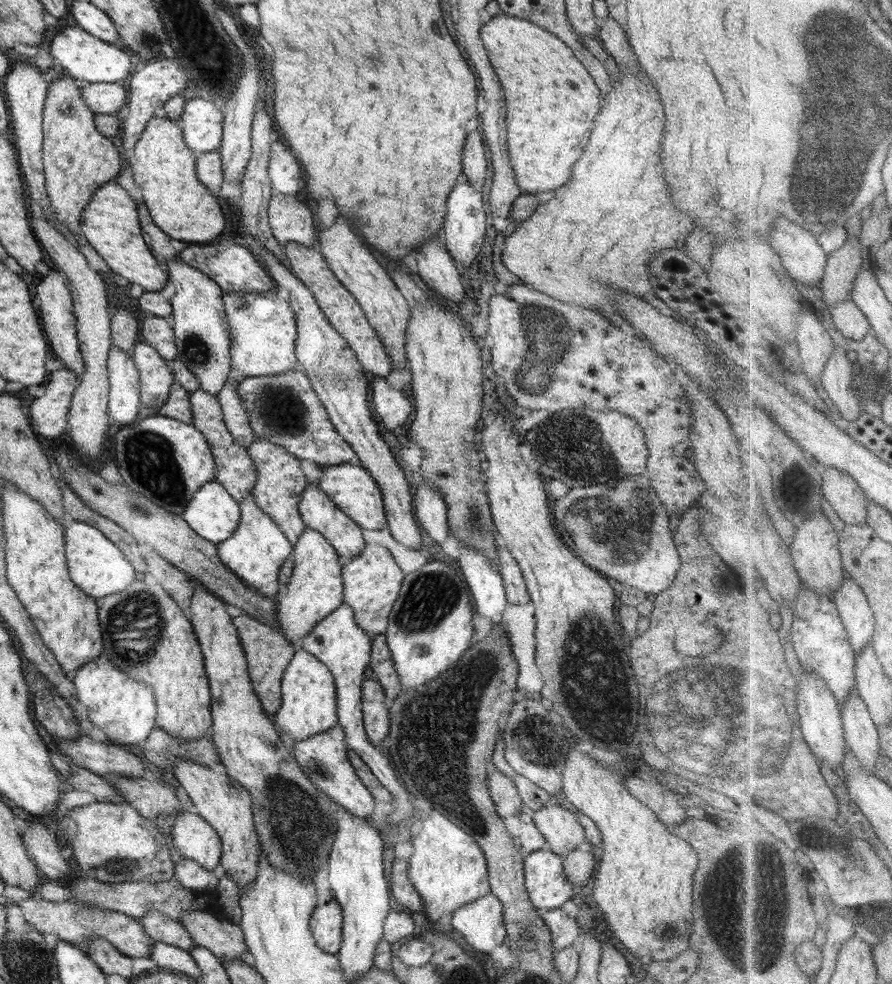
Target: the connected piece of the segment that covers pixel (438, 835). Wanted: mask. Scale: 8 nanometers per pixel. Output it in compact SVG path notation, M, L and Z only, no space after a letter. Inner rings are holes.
M440 813L428 816L422 830L413 841L414 854L408 861L408 878L420 897L425 918L438 921L444 912L458 908L491 892L487 873L487 860L474 837L459 828Z

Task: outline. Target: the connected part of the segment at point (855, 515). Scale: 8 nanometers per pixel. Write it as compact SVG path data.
M838 467L822 468L825 496L847 525L869 524L870 500L863 486L850 473Z

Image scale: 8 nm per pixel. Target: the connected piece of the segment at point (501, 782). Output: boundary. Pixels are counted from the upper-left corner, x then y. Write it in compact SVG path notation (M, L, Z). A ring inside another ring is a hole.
M497 769L487 775L487 785L496 811L502 819L521 814L520 810L524 804L513 779L506 777Z

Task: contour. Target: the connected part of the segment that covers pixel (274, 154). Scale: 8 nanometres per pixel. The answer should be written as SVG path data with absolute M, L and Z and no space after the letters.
M280 136L274 138L270 151L269 177L274 193L297 196L305 184L302 165Z

